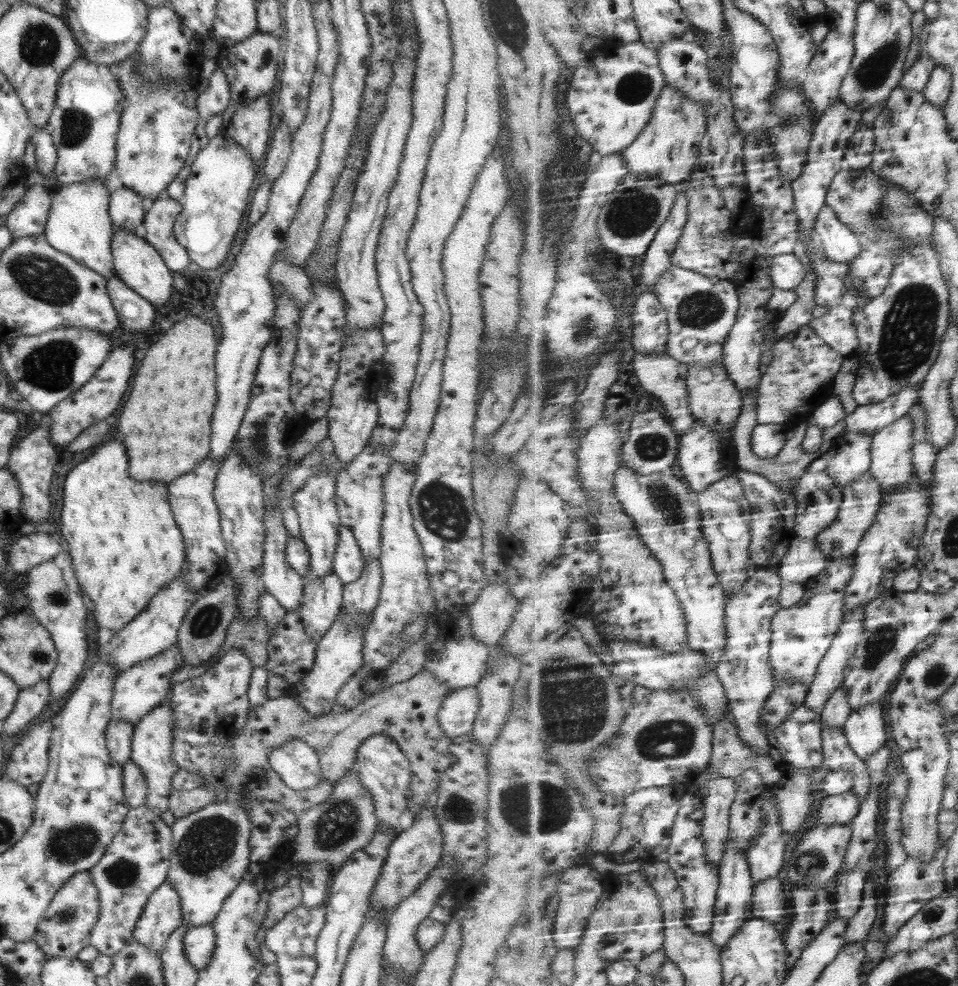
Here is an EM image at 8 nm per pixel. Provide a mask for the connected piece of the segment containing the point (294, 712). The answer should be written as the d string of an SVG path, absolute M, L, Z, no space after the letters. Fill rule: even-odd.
M423 667L421 672L409 680L388 685L350 710L334 710L320 717L307 714L306 709L290 696L269 698L264 704L250 708L246 725L238 731L238 735L230 739L234 755L230 757L232 765L226 767L225 780L242 797L254 796L258 802L278 802L298 819L305 810L326 801L334 790L334 784L352 770L352 763L363 740L374 734L386 734L398 744L409 760L413 777L406 811L416 817L416 813L433 800L440 774L454 760L448 750L451 739L438 723L438 710L446 695L448 685L439 682ZM298 739L316 752L322 768L321 784L312 789L294 790L285 786L279 775L271 769L268 760L268 753L272 749Z

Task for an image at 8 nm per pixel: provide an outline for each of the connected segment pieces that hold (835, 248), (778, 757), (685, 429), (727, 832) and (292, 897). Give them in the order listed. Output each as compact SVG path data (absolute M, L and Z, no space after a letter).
M826 206L817 221L819 230L816 232L826 253L832 260L852 261L864 252L864 245L856 231L840 219L840 215L832 206Z
M804 703L784 721L784 724L776 727L776 731L770 734L770 744L773 748L770 755L783 767L814 767L820 769L824 765L825 759L824 729L822 713Z
M637 352L633 359L635 374L639 378L643 388L657 397L658 403L666 409L673 426L680 434L690 433L697 424L694 412L691 408L691 395L688 389L688 374L690 374L690 365L668 352Z
M712 776L708 782L706 797L706 820L704 840L706 840L706 860L712 866L721 868L731 838L731 814L738 796L738 784L728 776Z
M296 873L281 888L276 888L269 897L263 927L275 926L284 916L303 905L301 878Z

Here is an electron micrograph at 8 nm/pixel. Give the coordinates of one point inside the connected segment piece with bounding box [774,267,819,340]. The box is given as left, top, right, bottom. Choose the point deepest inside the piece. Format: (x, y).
(800, 314)

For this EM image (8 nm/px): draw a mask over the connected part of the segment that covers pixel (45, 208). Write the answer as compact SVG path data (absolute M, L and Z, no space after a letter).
M41 184L26 185L22 199L4 218L14 239L43 234L51 208L51 195Z

